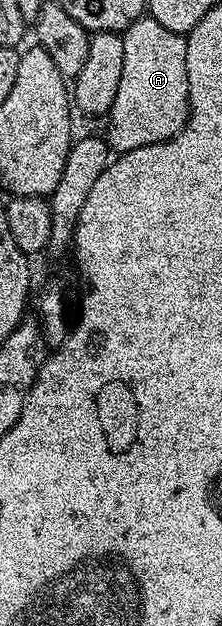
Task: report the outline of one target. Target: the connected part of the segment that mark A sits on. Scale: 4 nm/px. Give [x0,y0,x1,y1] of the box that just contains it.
[106,16,191,155]

